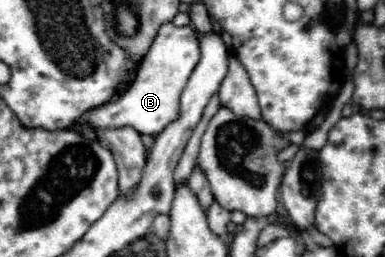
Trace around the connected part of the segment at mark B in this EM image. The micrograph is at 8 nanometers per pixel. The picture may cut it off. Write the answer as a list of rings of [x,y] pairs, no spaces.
[[[171,22],[159,28],[159,34],[153,40],[153,46],[149,48],[147,56],[143,58],[135,82],[131,82],[129,90],[117,100],[107,102],[101,108],[89,110],[79,118],[81,122],[91,122],[95,128],[119,128],[119,126],[131,126],[139,134],[157,136],[163,132],[165,126],[175,122],[179,118],[179,96],[193,72],[193,68],[199,62],[199,40],[197,34],[191,30],[191,26],[173,26]]]

